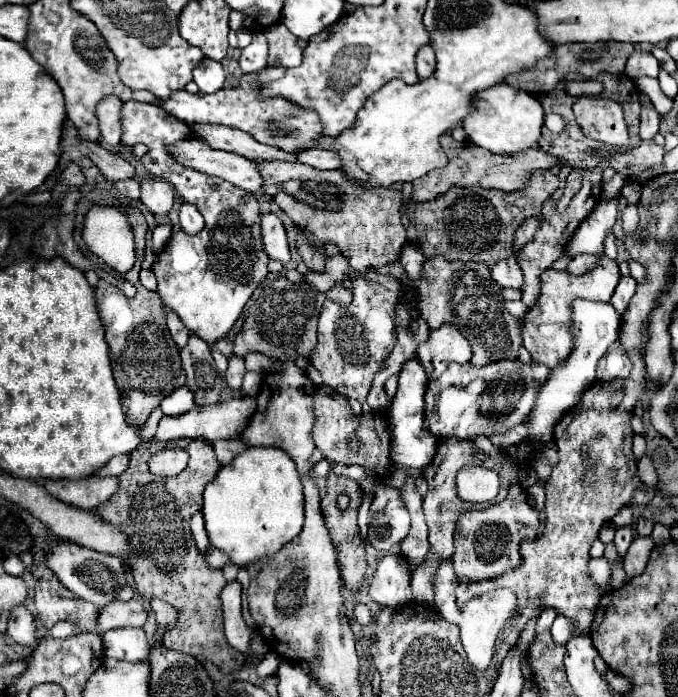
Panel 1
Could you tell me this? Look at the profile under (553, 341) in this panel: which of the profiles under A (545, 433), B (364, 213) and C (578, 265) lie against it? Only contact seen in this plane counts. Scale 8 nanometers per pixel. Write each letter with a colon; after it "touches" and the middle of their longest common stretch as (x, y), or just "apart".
A: touches (571, 324)
B: apart
C: touches (583, 272)

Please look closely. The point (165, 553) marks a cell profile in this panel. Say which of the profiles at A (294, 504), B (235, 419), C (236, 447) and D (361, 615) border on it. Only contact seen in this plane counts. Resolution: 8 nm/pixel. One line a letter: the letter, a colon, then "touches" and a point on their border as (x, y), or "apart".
A: touches (204, 487)
B: touches (200, 438)
C: touches (215, 454)
D: apart

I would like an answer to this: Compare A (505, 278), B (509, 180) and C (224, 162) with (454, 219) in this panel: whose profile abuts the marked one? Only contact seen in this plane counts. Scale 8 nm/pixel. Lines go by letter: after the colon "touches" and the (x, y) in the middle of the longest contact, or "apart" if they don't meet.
A: touches (501, 259)
B: touches (482, 186)
C: apart

